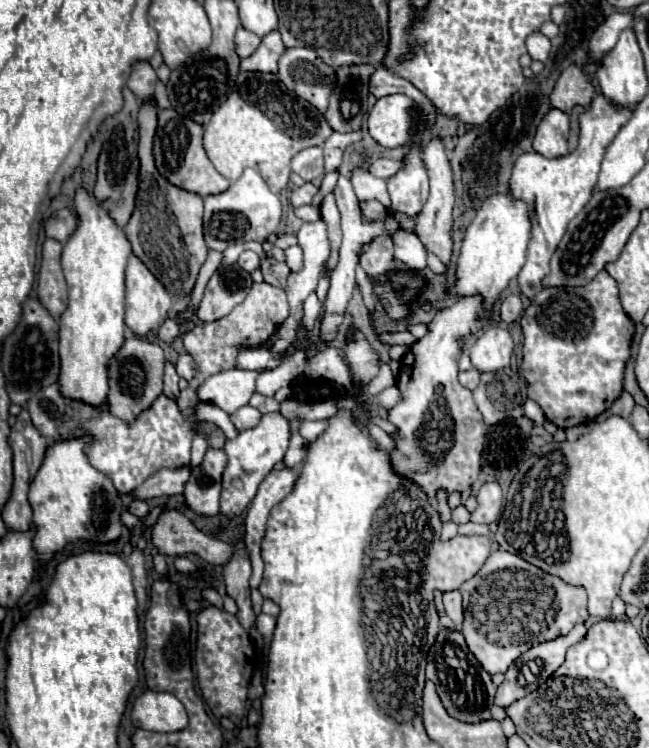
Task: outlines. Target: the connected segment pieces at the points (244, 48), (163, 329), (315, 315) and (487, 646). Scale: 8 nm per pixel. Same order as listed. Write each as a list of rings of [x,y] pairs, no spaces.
[[[238,28],[234,42],[236,42],[236,54],[238,54],[240,58],[252,56],[252,54],[256,52],[256,48],[260,46],[260,38],[258,38],[256,34],[244,30],[244,28]]]
[[[164,320],[164,324],[158,328],[158,336],[160,336],[160,340],[164,340],[166,344],[172,344],[172,342],[180,336],[178,324],[176,324],[174,320]]]
[[[312,292],[306,302],[304,302],[304,320],[302,320],[302,328],[304,330],[314,330],[316,328],[316,322],[322,314],[322,302],[318,302],[316,294]]]
[[[506,550],[492,552],[486,564],[480,568],[480,572],[468,582],[464,582],[458,590],[462,592],[462,598],[464,598],[462,632],[464,632],[466,644],[488,674],[504,672],[530,646],[568,634],[578,622],[586,622],[588,618],[586,592],[582,588],[568,586],[560,578],[542,572],[540,568],[528,564],[520,556],[510,554]]]

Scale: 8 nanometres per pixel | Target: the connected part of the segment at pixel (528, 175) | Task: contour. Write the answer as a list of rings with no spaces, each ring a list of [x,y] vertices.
[[[598,96],[592,100],[588,112],[580,114],[580,140],[578,148],[562,158],[544,158],[542,154],[530,152],[522,154],[512,168],[512,176],[508,182],[508,192],[512,198],[528,202],[532,214],[532,238],[528,242],[526,264],[518,274],[520,292],[526,298],[534,298],[542,290],[542,280],[548,276],[550,258],[568,228],[568,222],[586,206],[596,188],[596,178],[600,172],[600,162],[604,158],[604,150],[612,144],[612,138],[618,134],[620,126],[630,118],[630,110],[612,104],[608,98]]]

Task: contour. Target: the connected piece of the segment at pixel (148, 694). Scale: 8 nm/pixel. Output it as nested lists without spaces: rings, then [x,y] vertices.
[[[146,690],[134,702],[132,722],[142,730],[178,732],[188,726],[188,714],[174,694]]]

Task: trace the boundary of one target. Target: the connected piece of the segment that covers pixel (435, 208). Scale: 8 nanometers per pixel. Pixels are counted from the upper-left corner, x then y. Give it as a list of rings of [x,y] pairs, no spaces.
[[[434,136],[430,144],[424,150],[424,162],[430,176],[430,198],[424,204],[422,212],[416,218],[416,234],[422,240],[422,244],[434,252],[444,264],[448,264],[452,254],[452,238],[450,238],[450,224],[452,224],[452,206],[454,206],[454,190],[452,190],[452,170],[450,162],[444,152],[444,140],[440,136]]]

